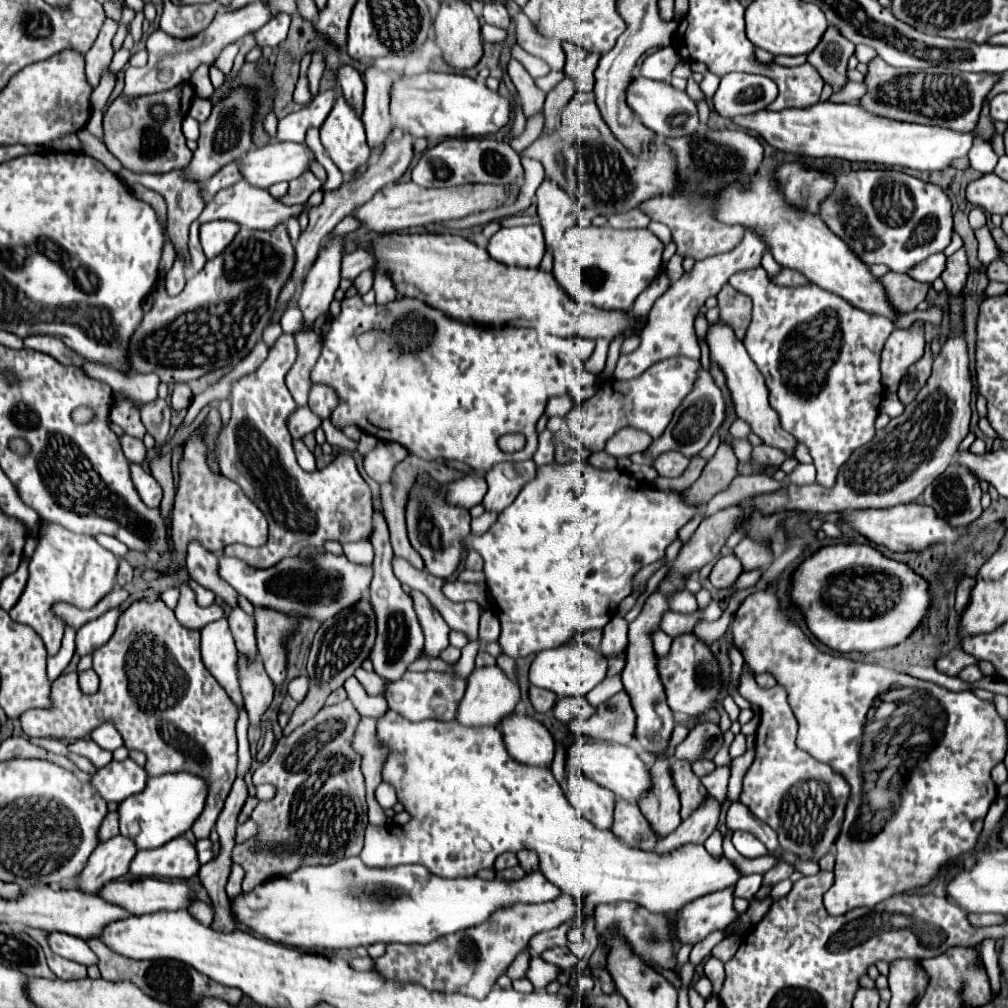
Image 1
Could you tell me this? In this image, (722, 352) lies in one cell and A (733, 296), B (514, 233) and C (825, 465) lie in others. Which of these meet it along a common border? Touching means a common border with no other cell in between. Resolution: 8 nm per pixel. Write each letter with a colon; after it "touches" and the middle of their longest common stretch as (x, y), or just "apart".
A: touches (732, 329)
B: apart
C: touches (768, 393)

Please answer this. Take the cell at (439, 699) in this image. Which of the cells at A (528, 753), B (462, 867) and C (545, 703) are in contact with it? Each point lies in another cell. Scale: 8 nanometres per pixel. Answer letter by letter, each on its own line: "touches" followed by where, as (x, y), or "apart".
A: apart
B: touches (420, 720)
C: apart

